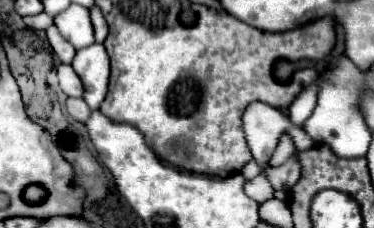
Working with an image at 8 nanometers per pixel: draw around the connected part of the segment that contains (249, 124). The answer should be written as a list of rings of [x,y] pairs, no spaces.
[[[253,102],[247,106],[243,114],[243,130],[245,130],[247,144],[251,148],[253,160],[261,168],[267,168],[267,162],[273,156],[281,134],[291,134],[297,150],[307,150],[309,146],[315,144],[305,134],[303,128],[293,126],[283,112],[263,102]]]

